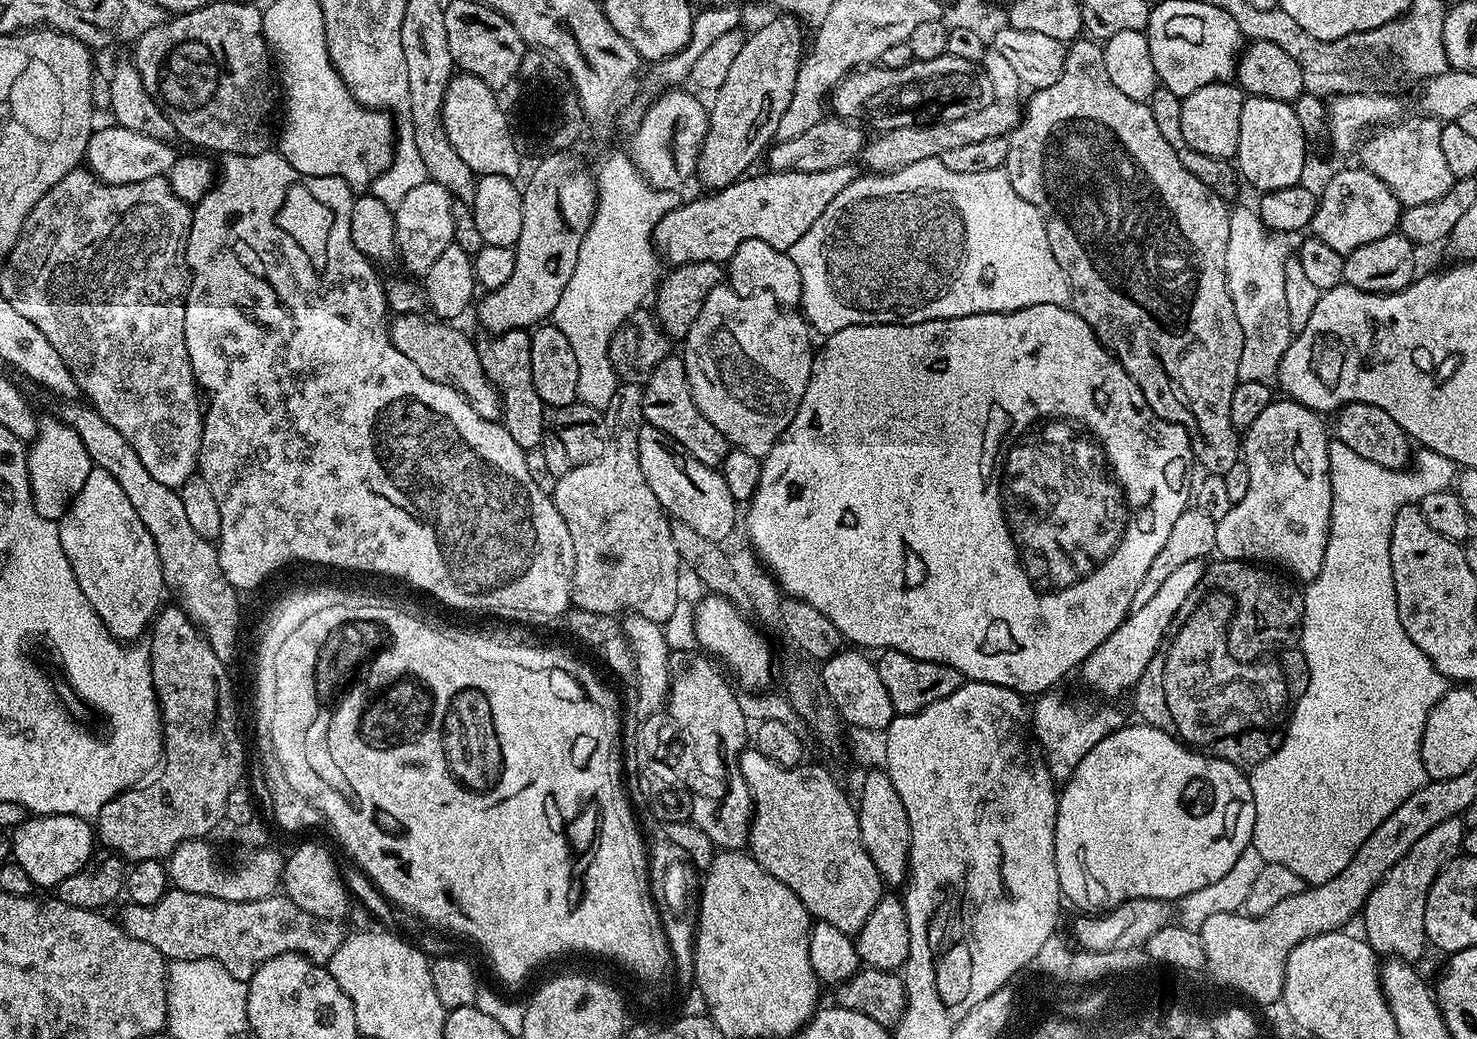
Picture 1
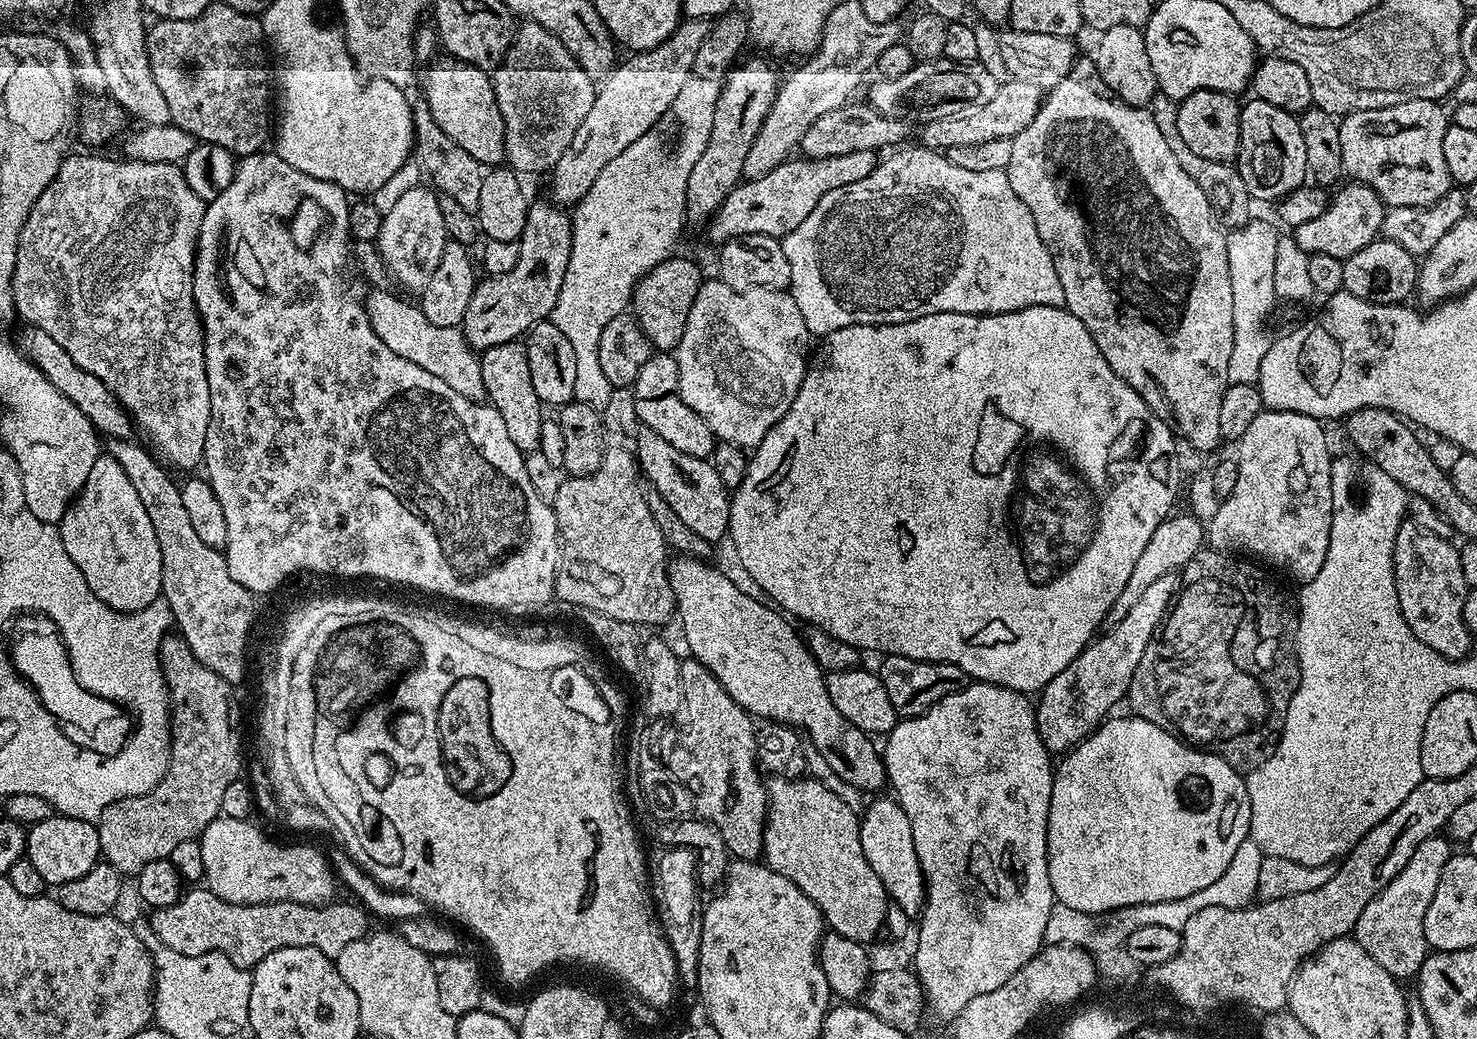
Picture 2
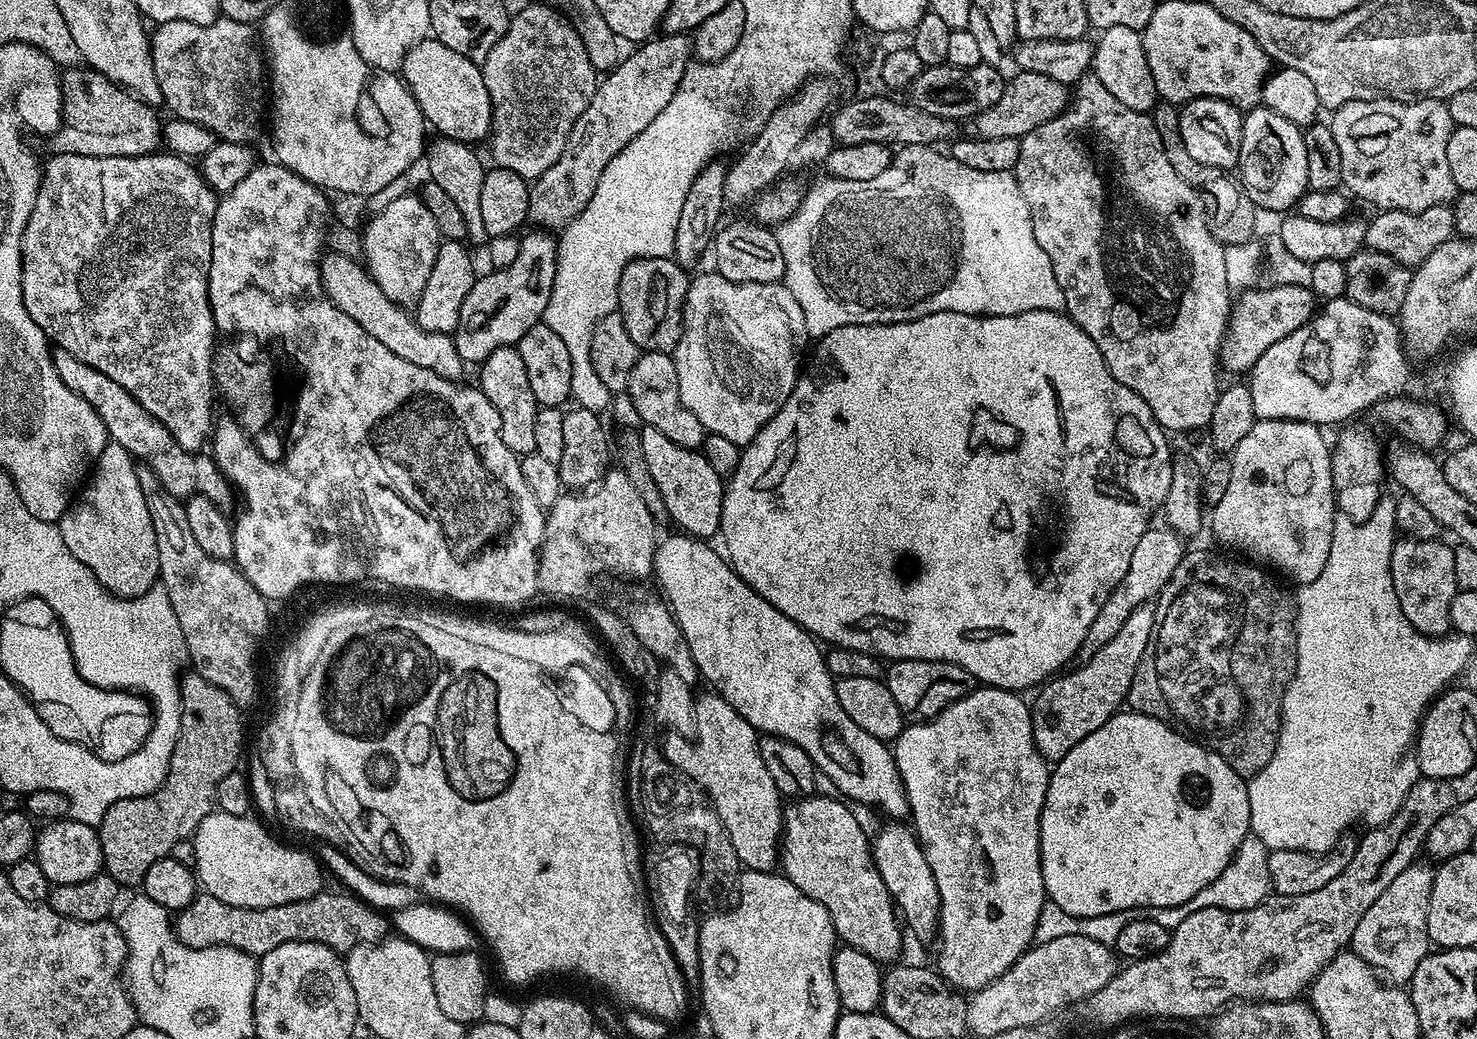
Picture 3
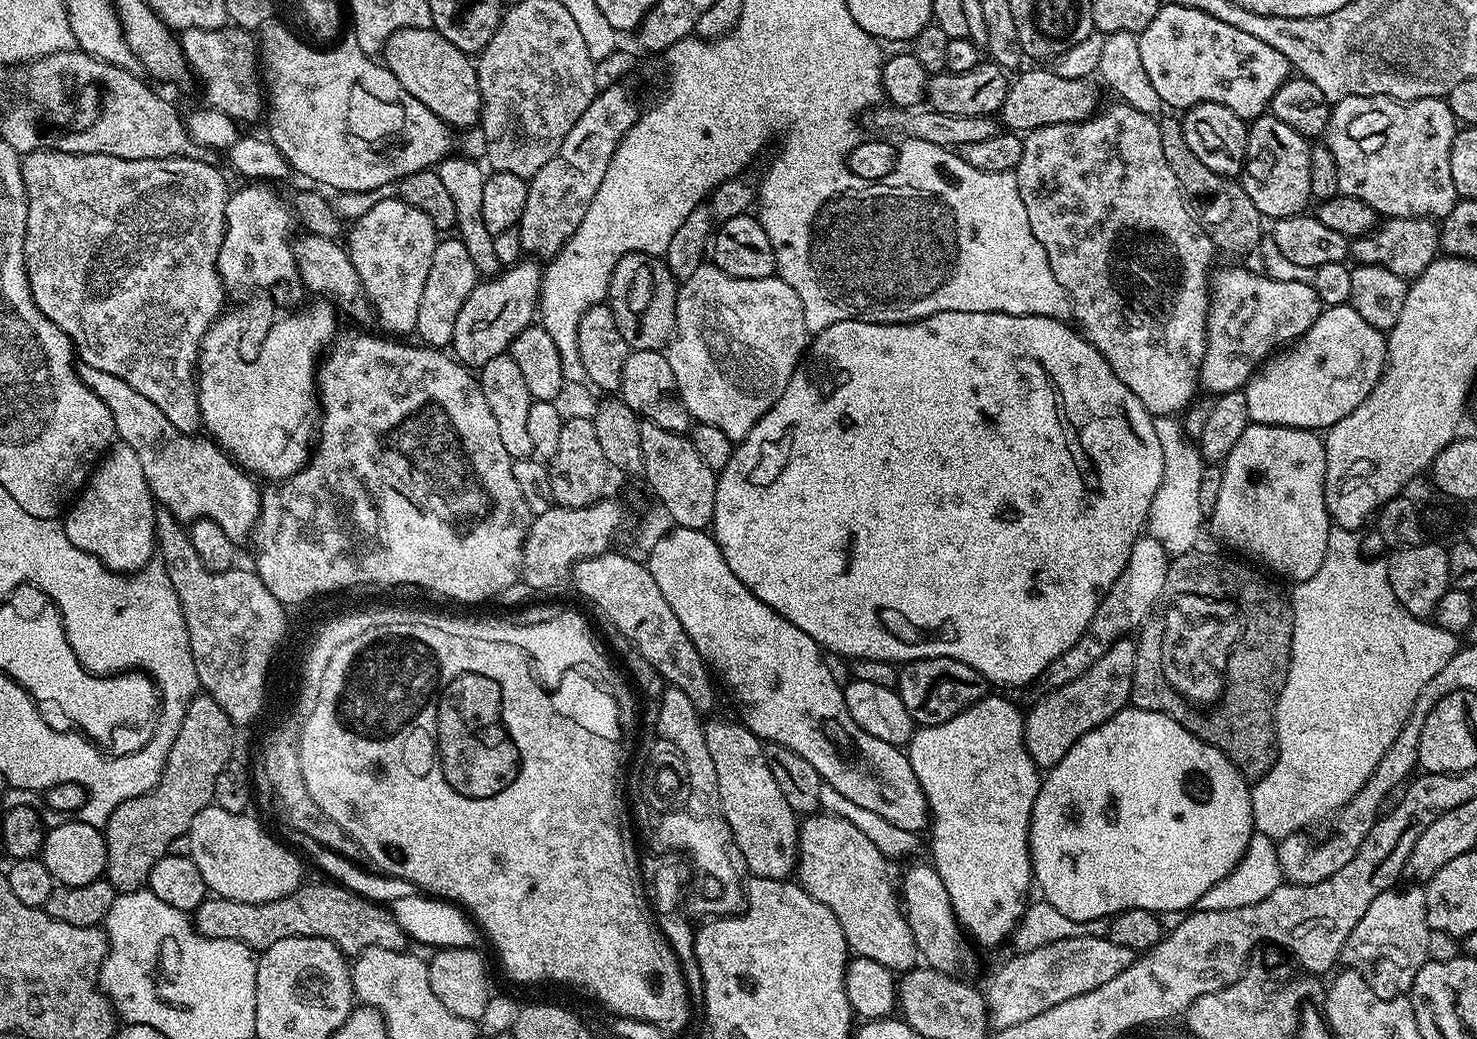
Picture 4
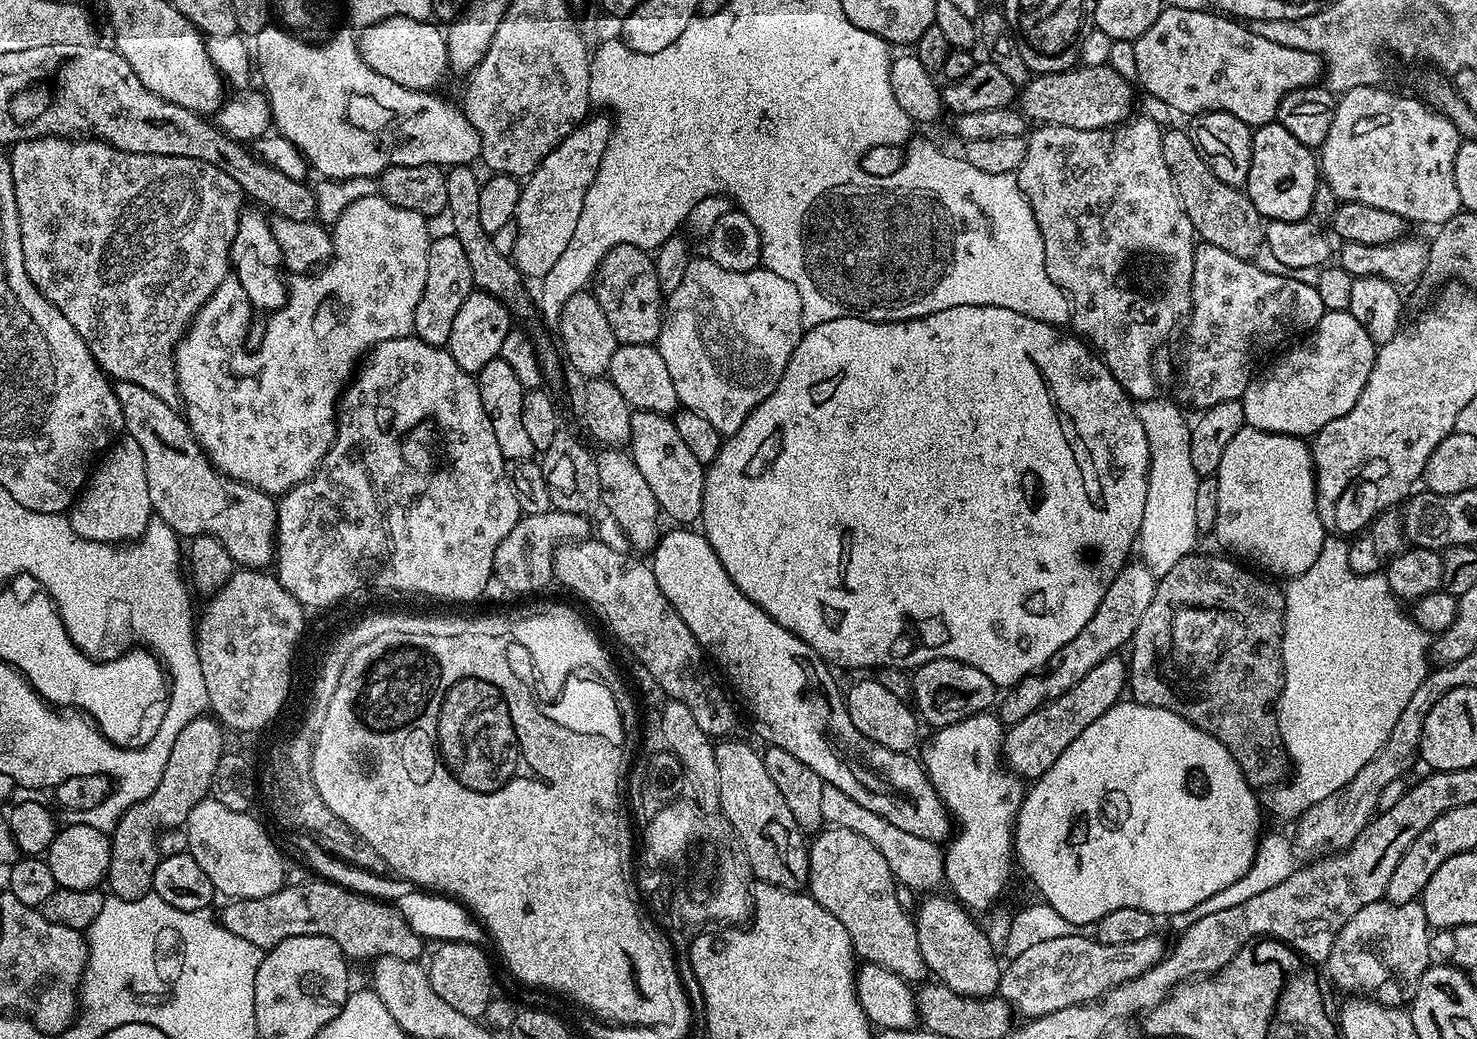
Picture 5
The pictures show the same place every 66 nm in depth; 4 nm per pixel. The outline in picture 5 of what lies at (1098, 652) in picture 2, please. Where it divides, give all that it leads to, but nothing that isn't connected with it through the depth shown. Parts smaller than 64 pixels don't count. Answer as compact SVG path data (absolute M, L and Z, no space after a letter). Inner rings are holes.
M1112 655L1094 666L1086 678L1077 686L1071 687L1066 694L1049 700L1034 714L1027 715L1022 721L1011 725L1004 733L1002 760L1017 776L1035 780L1058 760L1066 747L1100 718L1110 706L1119 703L1127 687L1127 663L1119 655ZM1124 691L1124 693L1122 693Z

